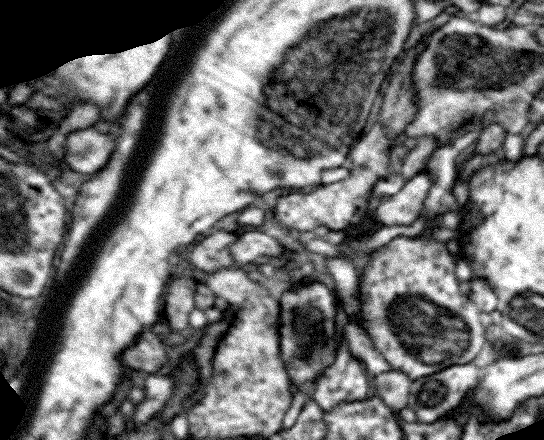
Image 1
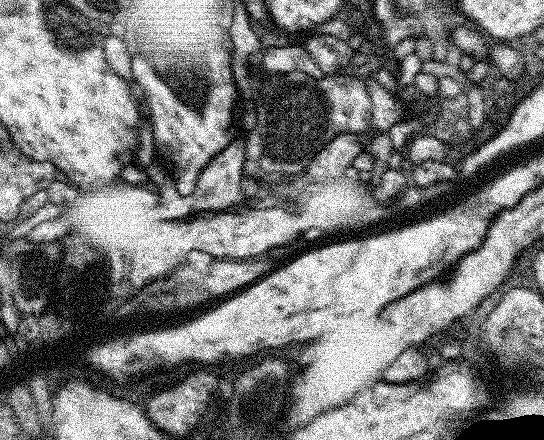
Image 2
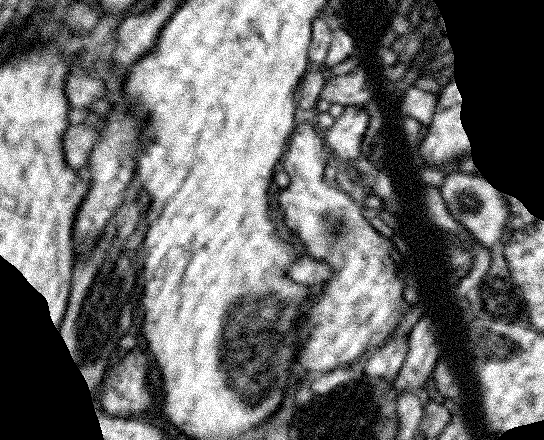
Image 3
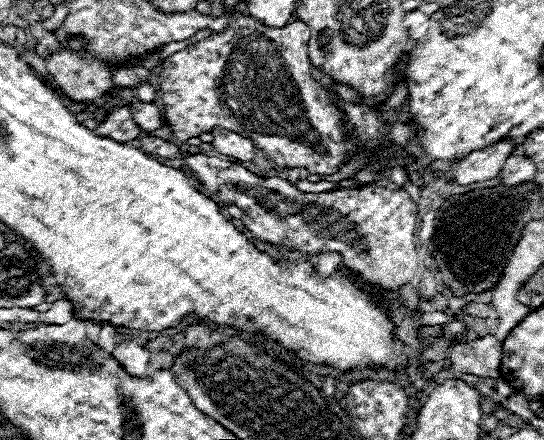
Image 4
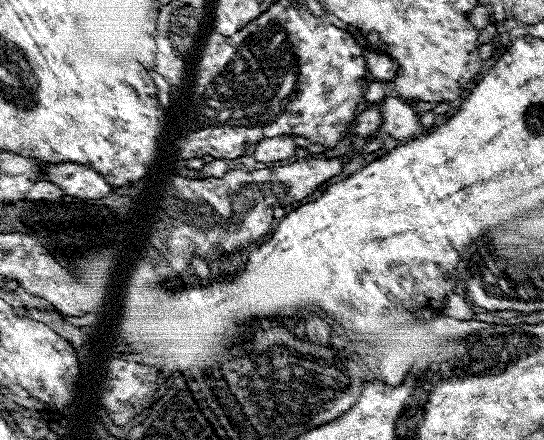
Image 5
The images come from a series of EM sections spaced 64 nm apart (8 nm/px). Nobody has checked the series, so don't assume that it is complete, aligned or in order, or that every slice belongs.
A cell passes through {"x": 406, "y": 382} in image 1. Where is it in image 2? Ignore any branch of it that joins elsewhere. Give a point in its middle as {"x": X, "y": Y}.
{"x": 243, "y": 37}

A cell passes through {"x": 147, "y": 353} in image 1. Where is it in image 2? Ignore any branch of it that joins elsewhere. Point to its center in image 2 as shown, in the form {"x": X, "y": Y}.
{"x": 432, "y": 171}

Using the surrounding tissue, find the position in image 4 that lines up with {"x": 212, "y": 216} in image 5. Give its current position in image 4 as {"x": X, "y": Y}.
{"x": 304, "y": 228}

